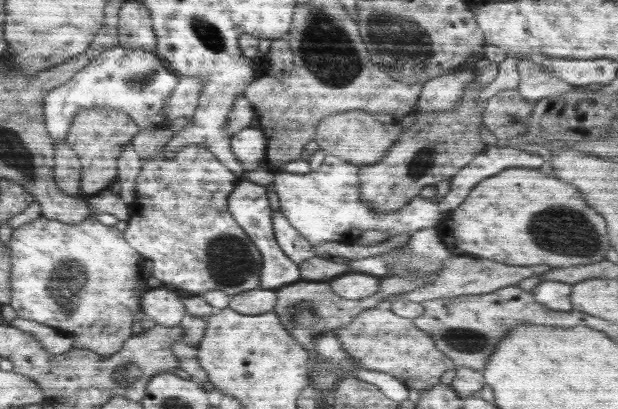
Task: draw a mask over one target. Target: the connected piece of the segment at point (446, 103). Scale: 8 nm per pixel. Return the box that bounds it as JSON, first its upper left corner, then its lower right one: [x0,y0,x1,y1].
[416,60,475,112]

